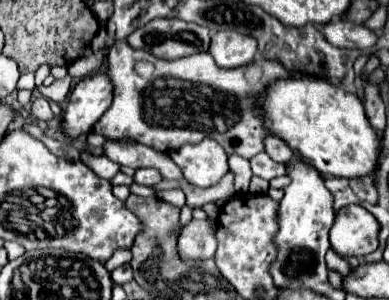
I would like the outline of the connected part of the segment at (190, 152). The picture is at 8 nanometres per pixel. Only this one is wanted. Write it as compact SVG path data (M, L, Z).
M211 138L197 144L183 144L183 148L171 152L169 156L181 168L183 178L201 188L217 184L229 170L223 146Z

